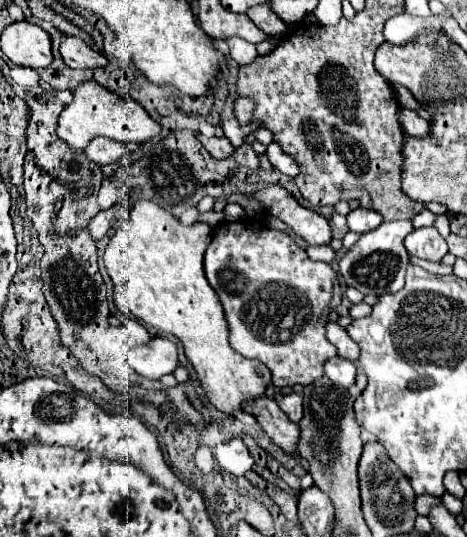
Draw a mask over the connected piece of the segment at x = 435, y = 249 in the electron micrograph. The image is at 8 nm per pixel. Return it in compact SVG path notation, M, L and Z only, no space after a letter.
M434 226L412 230L406 236L404 244L406 244L406 250L410 256L418 256L418 258L424 258L430 262L438 262L448 252L446 240L438 234L438 230Z

